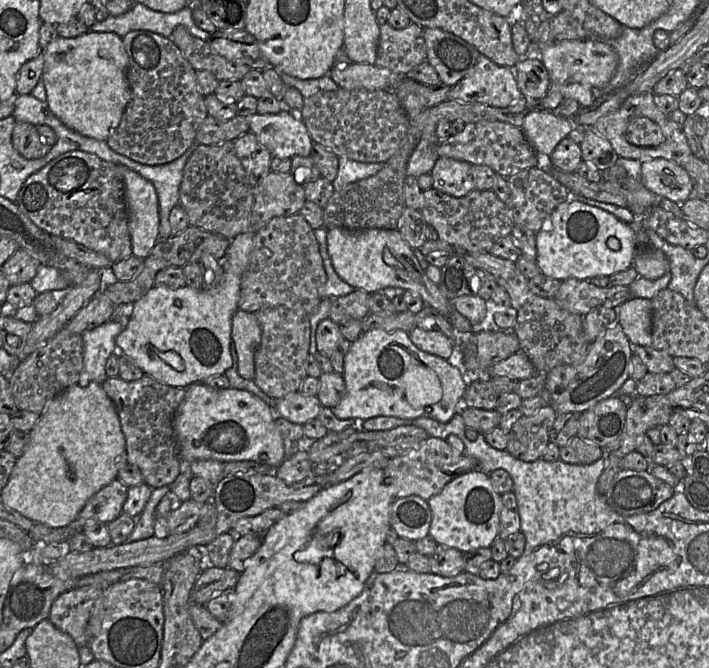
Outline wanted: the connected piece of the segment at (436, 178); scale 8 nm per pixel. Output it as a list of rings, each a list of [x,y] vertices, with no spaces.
[[[438,157],[430,172],[432,188],[453,197],[463,197],[475,189],[471,164],[448,157]]]

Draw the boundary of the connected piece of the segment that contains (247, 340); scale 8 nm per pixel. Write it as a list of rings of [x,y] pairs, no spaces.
[[[238,309],[232,317],[231,341],[237,354],[237,372],[246,379],[255,375],[254,356],[261,342],[261,328],[256,314]]]

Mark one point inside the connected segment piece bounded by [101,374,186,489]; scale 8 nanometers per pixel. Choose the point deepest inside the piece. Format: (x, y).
(146, 408)

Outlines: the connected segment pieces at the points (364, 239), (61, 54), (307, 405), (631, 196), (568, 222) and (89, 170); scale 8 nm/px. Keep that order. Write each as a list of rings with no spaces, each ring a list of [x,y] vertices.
[[[330,228],[327,232],[328,253],[336,273],[355,289],[368,293],[386,287],[399,287],[419,295],[424,307],[431,306],[445,317],[451,312],[451,302],[440,291],[421,268],[413,248],[397,229],[365,229],[351,231],[343,228]]]
[[[88,31],[76,38],[58,37],[40,53],[44,57],[41,78],[51,112],[73,131],[106,141],[119,125],[131,98],[126,77],[128,57],[122,37],[111,32]]]
[[[296,391],[277,400],[274,413],[277,417],[304,425],[312,419],[317,419],[322,408],[323,406],[316,396],[304,395]]]
[[[619,157],[620,163],[626,168],[628,175],[622,187],[628,202],[628,209],[634,219],[641,222],[643,215],[651,208],[659,207],[661,198],[649,191],[642,183],[641,162]]]
[[[580,201],[560,204],[536,235],[535,263],[548,277],[565,281],[610,276],[633,266],[637,253],[637,234],[614,215]]]
[[[84,151],[66,152],[50,161],[23,183],[15,204],[35,225],[50,236],[71,240],[101,253],[113,263],[132,255],[129,218],[124,198],[124,179],[116,164]]]

